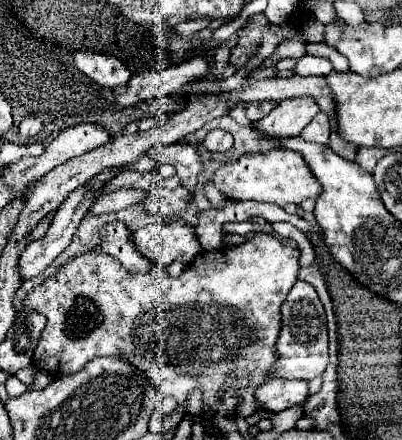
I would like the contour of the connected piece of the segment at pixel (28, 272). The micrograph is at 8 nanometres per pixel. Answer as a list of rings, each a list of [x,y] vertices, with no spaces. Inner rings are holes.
[[[84,187],[72,191],[72,195],[56,211],[56,217],[52,219],[52,225],[48,227],[46,235],[38,241],[32,241],[24,249],[24,257],[20,257],[22,279],[42,273],[70,245],[76,227],[84,219],[88,207],[92,205],[94,195],[98,193],[102,191],[90,191]]]

